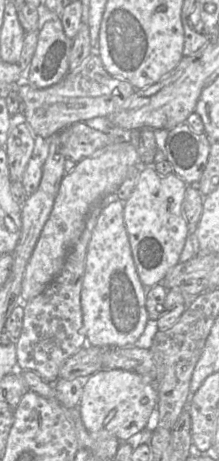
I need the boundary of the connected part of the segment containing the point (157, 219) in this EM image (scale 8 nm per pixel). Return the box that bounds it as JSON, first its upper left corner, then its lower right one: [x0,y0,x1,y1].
[124,165,188,288]

